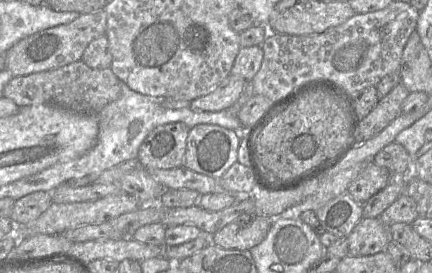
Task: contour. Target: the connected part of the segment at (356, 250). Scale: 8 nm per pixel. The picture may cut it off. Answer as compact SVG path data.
M362 218L347 237L350 256L368 256L386 251L390 231L380 218Z

